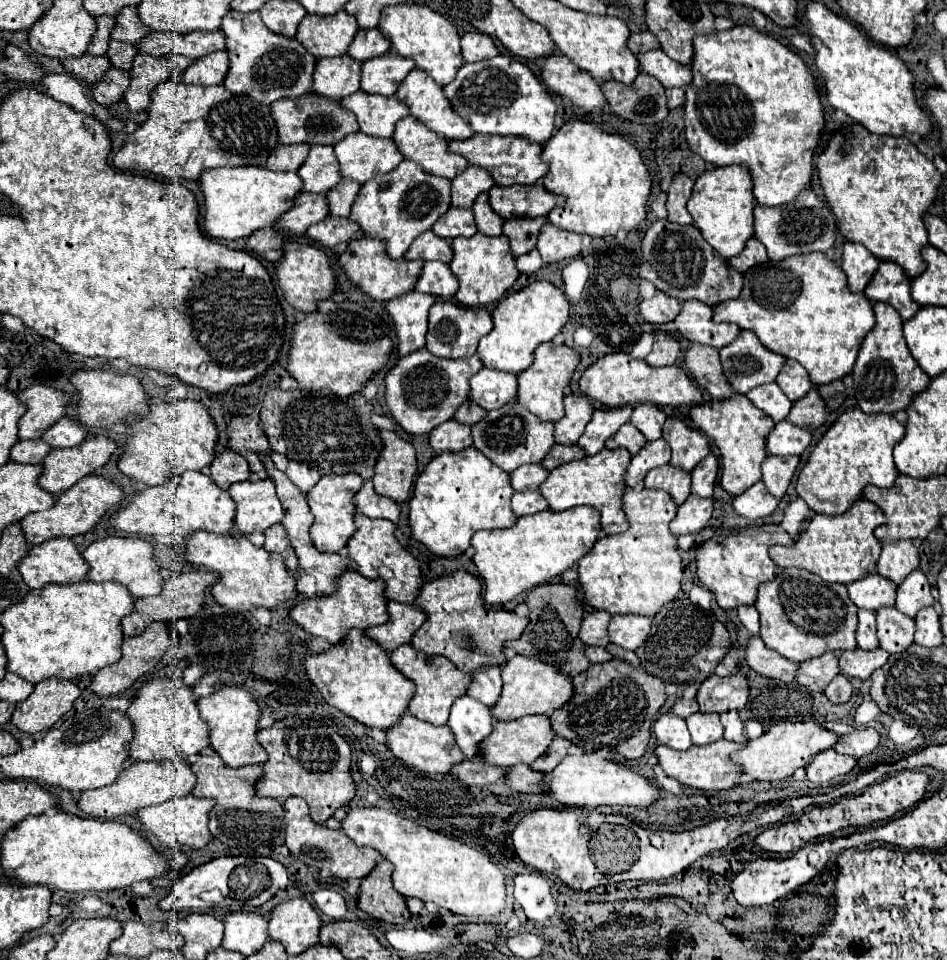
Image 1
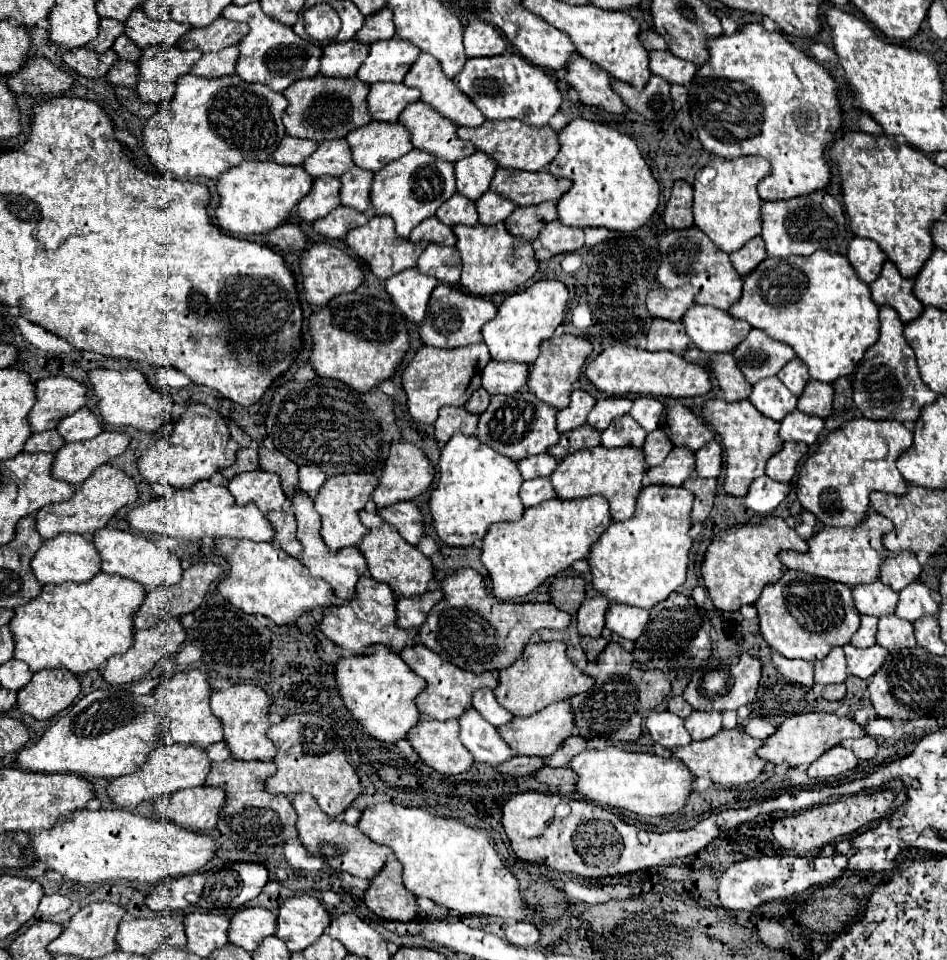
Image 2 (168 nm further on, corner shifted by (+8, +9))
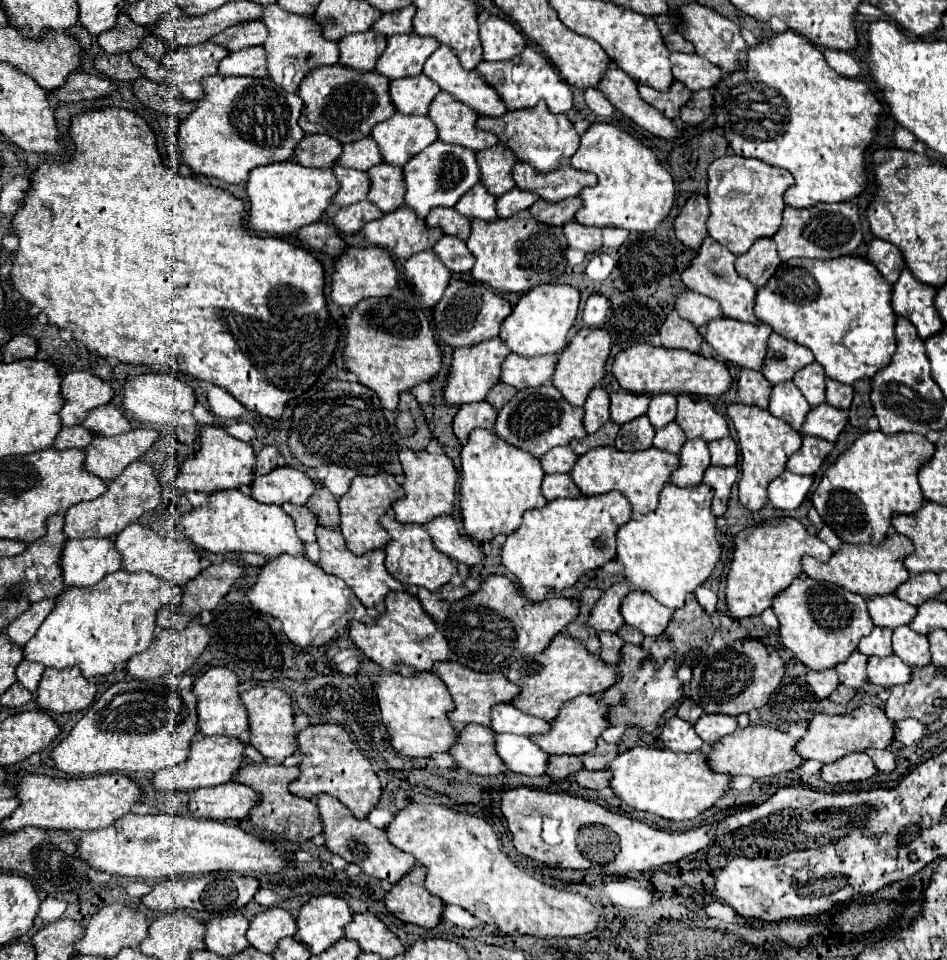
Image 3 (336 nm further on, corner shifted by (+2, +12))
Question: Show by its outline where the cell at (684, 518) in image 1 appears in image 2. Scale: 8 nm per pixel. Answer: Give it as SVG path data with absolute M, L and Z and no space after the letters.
M689 477L683 487L695 495L693 511L691 511L691 523L701 523L707 519L711 507L713 507L713 497L715 497L715 479L699 479L699 477Z

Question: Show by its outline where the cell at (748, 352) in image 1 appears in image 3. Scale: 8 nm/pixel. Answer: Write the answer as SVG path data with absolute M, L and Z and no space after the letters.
M773 332L767 344L763 376L771 384L793 380L793 374L811 362L815 362L815 356L809 348Z

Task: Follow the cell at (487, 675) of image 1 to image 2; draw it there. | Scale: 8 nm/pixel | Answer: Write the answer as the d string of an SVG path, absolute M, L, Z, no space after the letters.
M481 687L479 691L475 691L473 695L473 707L495 727L503 725L503 723L509 723L513 719L513 715L509 711L505 711L497 701L495 701L495 695L489 687Z

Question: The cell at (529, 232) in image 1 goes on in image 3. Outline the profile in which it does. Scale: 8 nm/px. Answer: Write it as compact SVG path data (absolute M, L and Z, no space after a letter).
M567 198L567 200L561 200L561 202L547 202L547 200L539 200L535 202L529 212L539 220L539 222L545 222L545 224L551 224L551 226L563 226L567 224L569 220L575 218L577 210L581 208L581 198Z

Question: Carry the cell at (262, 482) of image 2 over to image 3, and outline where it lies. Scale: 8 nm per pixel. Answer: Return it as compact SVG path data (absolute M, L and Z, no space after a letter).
M279 466L265 476L257 476L251 486L251 496L263 504L305 504L313 494L313 480L291 466Z

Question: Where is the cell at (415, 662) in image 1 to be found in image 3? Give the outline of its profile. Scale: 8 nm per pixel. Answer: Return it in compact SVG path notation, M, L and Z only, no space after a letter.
M441 662L435 666L435 674L447 684L453 702L455 702L455 710L449 712L449 720L451 724L461 730L467 724L481 724L481 726L491 726L491 708L495 704L503 704L503 702L513 702L515 696L519 696L521 688L517 688L513 682L509 682L501 672L493 672L493 674L483 674L483 672L473 672L457 662Z

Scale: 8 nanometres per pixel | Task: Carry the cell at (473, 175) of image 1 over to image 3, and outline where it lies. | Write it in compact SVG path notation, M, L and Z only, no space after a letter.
M499 142L489 150L481 150L477 154L477 160L481 168L481 182L493 196L503 196L515 186L513 164L517 158L513 156L511 148Z

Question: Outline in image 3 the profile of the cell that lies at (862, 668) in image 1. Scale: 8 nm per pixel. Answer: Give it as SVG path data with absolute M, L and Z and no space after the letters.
M871 656L867 664L867 674L873 684L879 684L883 688L907 684L913 676L911 668L903 664L897 656L887 656L887 658Z

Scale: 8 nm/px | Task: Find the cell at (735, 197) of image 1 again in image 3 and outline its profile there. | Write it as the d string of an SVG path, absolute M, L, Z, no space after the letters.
M735 154L715 159L708 167L708 177L709 236L729 248L729 252L741 256L757 238L773 236L779 230L785 210L783 194L793 186L793 176L787 170Z

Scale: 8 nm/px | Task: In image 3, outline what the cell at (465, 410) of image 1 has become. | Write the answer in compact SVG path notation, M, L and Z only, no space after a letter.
M499 382L499 384L493 386L493 390L487 394L487 400L491 402L491 406L495 406L495 408L499 410L499 408L503 408L515 394L517 394L517 390L513 390L509 384Z

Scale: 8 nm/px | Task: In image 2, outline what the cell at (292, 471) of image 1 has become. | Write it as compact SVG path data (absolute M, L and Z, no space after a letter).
M307 465L307 467L299 467L297 471L297 479L299 479L299 489L303 489L305 493L309 493L311 497L319 491L319 487L323 485L325 481L325 473L319 471L317 467L313 465Z

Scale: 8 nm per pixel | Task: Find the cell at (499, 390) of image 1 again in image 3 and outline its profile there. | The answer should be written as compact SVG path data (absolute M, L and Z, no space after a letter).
M509 354L503 362L501 382L523 390L529 386L543 386L551 380L557 366L557 356L517 356Z

